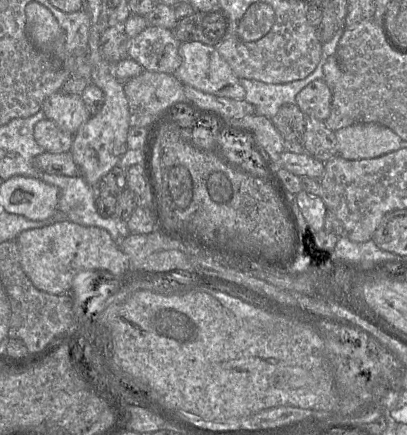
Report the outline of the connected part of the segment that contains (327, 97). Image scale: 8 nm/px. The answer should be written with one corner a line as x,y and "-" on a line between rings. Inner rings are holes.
317,79
296,96
296,104
304,114
325,121
331,113
332,90
324,79

